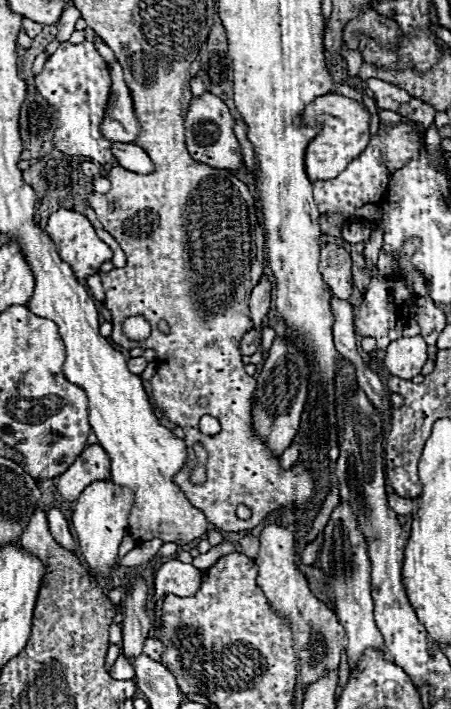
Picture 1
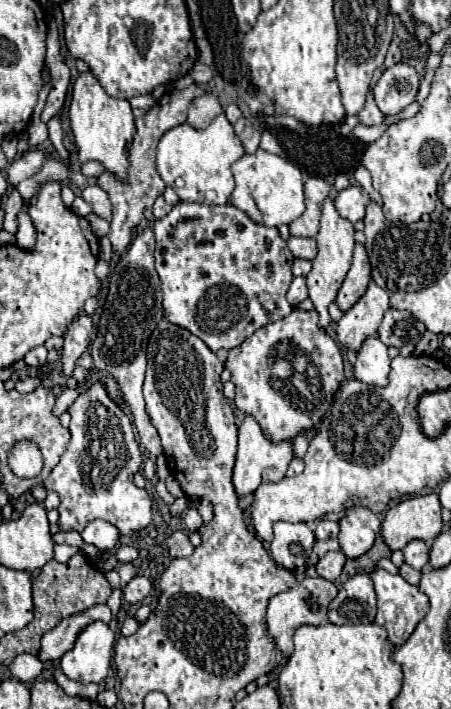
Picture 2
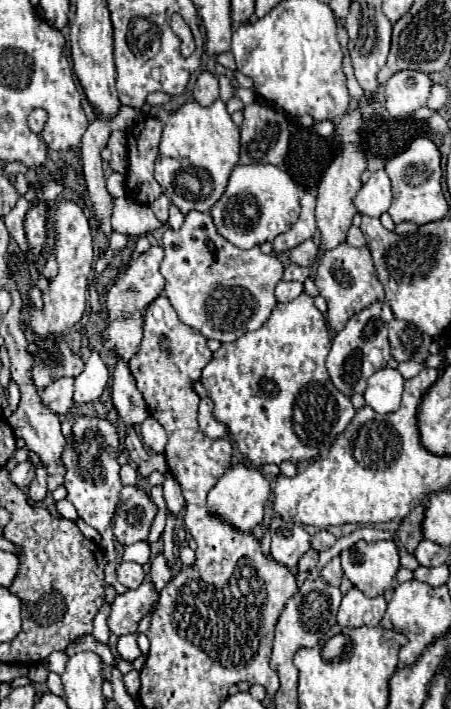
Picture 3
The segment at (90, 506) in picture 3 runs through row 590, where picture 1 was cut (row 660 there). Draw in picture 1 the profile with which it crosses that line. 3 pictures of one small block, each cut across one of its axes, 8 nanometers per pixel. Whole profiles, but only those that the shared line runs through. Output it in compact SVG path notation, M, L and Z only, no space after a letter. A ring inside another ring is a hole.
M122 656L114 662L110 674L112 674L112 678L116 678L116 680L132 680L132 678L134 678L134 670L132 670L132 666L130 666Z

